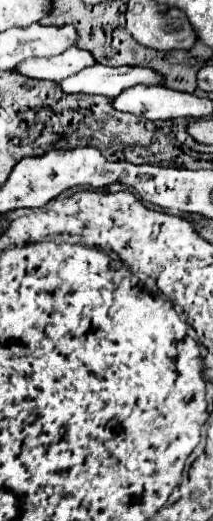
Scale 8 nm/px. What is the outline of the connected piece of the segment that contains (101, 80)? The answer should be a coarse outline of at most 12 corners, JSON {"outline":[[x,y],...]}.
{"outline":[[94,65],[62,83],[64,93],[118,97],[164,85],[150,67]]}

